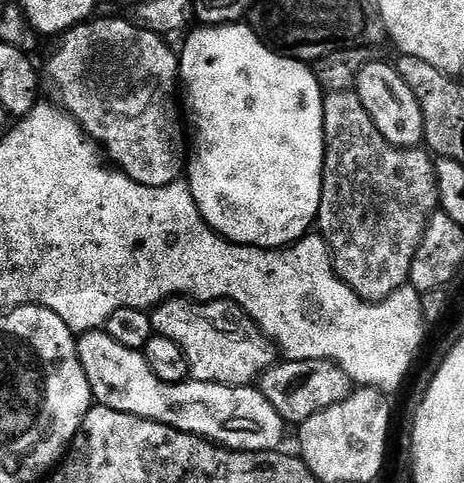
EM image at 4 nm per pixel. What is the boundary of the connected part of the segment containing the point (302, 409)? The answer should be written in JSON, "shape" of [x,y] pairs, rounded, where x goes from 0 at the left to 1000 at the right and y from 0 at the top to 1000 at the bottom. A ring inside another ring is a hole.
{"shape":[[[610,745],[573,766],[560,783],[560,803],[597,839],[625,876],[662,872],[672,859],[733,834],[759,812],[754,778],[718,747]]]}

